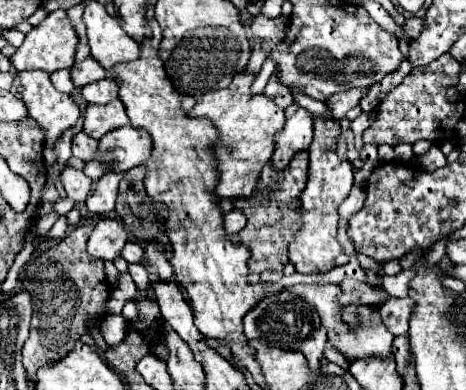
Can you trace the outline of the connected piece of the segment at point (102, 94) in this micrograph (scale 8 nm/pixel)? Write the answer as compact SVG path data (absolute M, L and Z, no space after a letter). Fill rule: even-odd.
M111 78L91 82L81 88L81 94L89 104L107 104L117 98L117 92L119 92L119 86L115 82L111 82Z

